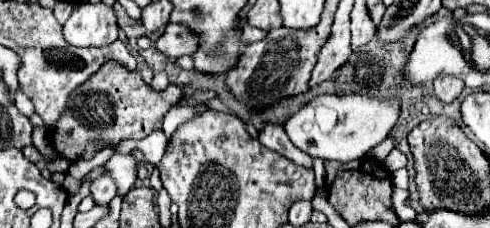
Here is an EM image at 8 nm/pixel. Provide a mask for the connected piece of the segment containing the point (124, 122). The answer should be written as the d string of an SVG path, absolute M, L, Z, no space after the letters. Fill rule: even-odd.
M108 61L72 95L66 115L50 131L50 141L56 153L60 157L66 157L70 163L80 159L92 159L94 137L100 137L106 143L118 143L122 139L140 141L154 129L162 127L164 113L170 107L178 105L182 97L184 95L176 85L170 85L164 91L156 93L150 85L142 81L138 71L126 71L116 61Z

